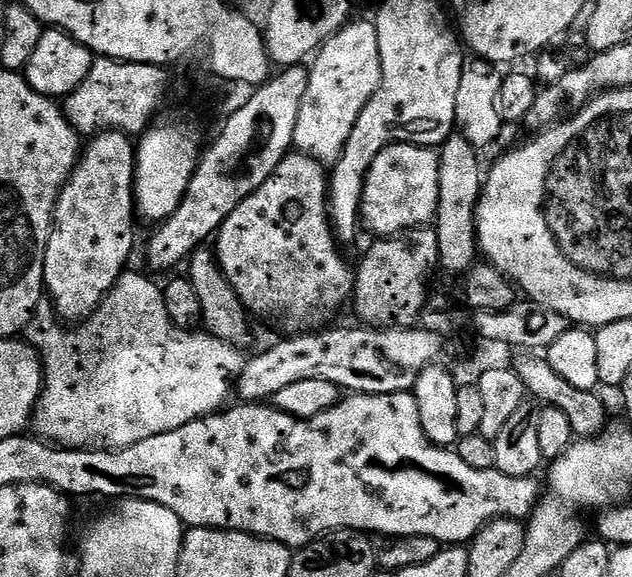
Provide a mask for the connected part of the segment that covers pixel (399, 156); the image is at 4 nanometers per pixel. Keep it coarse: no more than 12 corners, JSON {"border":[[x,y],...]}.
{"border":[[399,142],[373,160],[359,205],[380,239],[434,223],[439,155]]}

